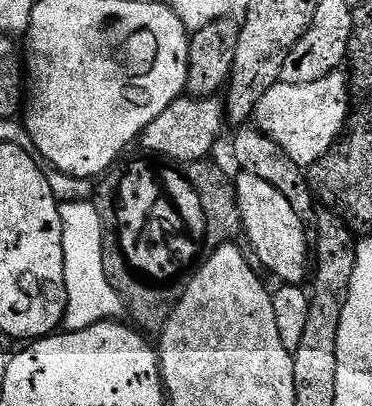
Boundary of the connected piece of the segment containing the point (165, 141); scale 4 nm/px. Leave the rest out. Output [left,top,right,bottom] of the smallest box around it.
[141,95,225,161]

